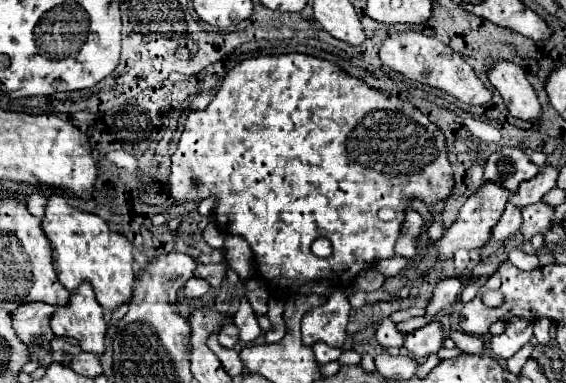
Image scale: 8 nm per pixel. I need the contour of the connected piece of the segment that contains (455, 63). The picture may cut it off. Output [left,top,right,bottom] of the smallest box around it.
[379,32,493,106]

